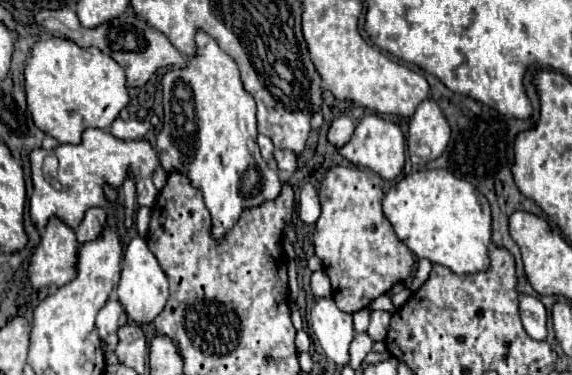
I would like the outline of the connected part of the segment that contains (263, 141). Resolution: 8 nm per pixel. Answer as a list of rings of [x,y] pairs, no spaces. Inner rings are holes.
[[[258,136],[258,146],[260,146],[260,152],[262,152],[262,158],[272,166],[274,164],[274,158],[272,158],[272,152],[274,152],[274,146],[272,146],[272,140],[268,136]]]

